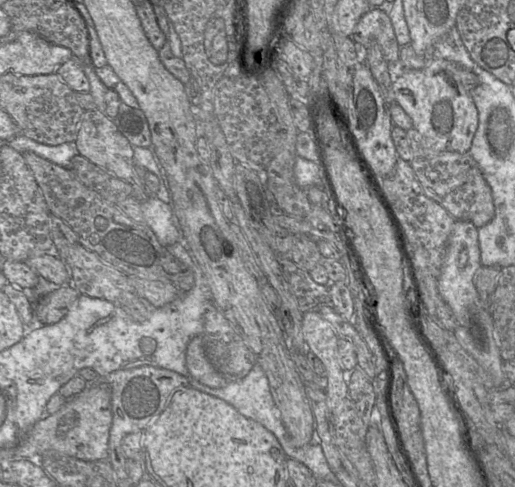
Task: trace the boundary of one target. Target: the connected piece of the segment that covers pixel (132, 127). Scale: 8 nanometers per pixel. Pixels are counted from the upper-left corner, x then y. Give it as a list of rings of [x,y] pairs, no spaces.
[[[122,102],[113,121],[133,147],[152,148],[149,124],[140,108]]]

